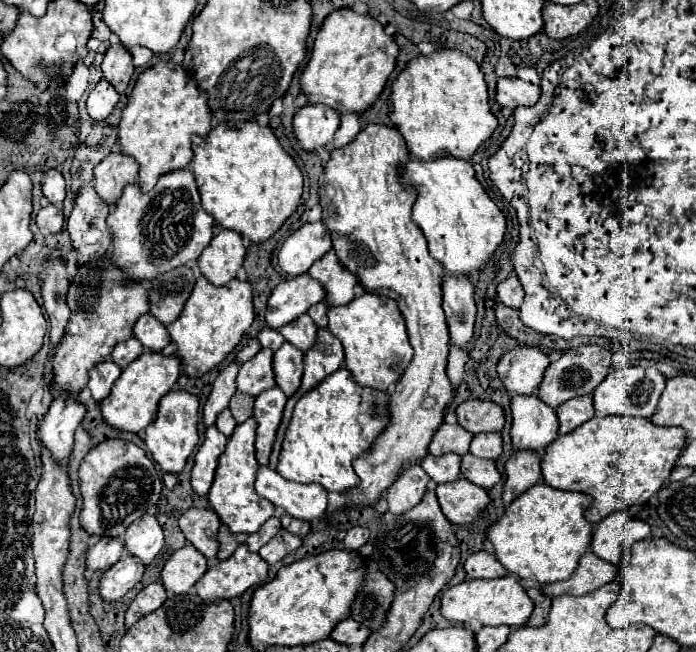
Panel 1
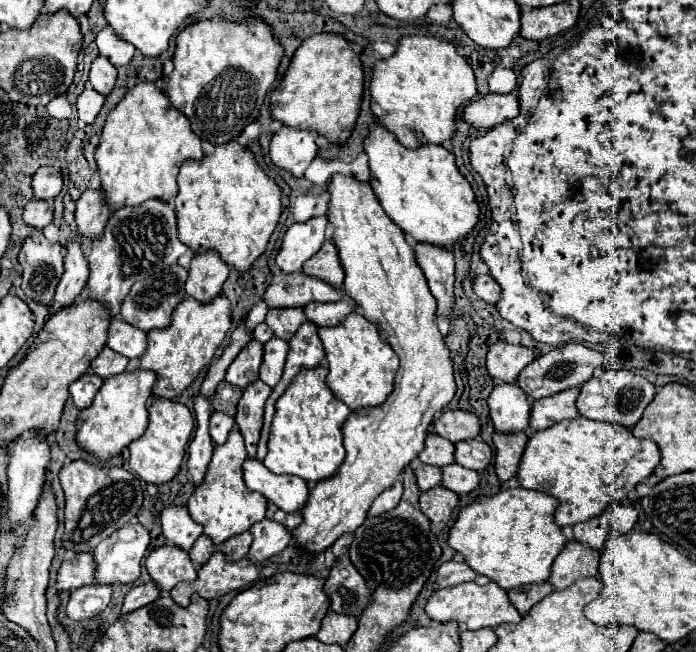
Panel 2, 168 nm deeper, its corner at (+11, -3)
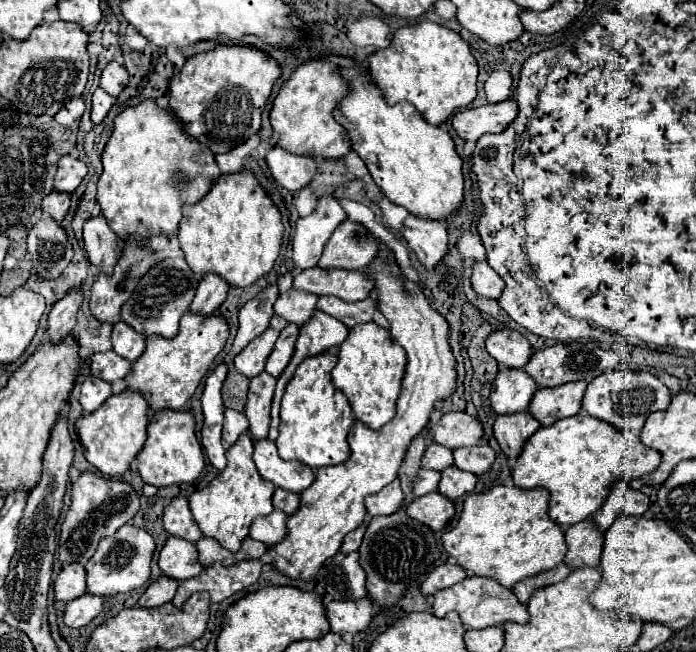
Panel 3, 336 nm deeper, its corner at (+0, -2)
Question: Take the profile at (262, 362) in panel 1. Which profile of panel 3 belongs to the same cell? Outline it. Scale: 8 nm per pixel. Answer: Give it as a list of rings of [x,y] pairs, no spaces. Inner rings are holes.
[[[267,327],[267,331],[259,337],[255,337],[251,343],[247,343],[247,347],[235,355],[233,365],[239,373],[247,375],[249,379],[259,375],[265,369],[265,361],[269,357],[269,353],[273,351],[273,345],[277,341],[277,335],[273,327]]]

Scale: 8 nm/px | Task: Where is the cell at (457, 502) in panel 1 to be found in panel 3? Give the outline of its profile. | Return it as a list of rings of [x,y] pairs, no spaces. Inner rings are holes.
[[[435,491],[435,493],[429,493],[429,495],[417,497],[413,503],[409,503],[405,507],[405,513],[411,519],[417,519],[417,521],[425,523],[433,531],[439,531],[455,515],[455,505],[453,505],[451,499],[447,499],[447,497],[443,497]]]

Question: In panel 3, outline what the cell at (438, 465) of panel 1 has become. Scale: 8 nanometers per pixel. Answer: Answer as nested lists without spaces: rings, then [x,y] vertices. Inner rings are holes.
[[[421,469],[419,475],[415,475],[413,479],[413,495],[423,497],[427,493],[433,493],[437,491],[437,483],[439,483],[439,471]]]

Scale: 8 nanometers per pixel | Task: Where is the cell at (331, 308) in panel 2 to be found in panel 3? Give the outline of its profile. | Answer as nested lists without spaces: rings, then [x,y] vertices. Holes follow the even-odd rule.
[[[319,297],[317,309],[329,313],[331,317],[339,319],[347,327],[355,327],[359,323],[371,321],[371,317],[375,313],[375,301],[371,297],[367,297],[363,301],[347,303],[347,301],[341,301],[339,297]]]

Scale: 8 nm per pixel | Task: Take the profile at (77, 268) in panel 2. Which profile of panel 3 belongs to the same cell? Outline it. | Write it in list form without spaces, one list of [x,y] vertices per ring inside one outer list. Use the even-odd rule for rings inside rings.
[[[71,289],[63,299],[59,299],[53,305],[45,329],[45,337],[49,343],[55,345],[73,333],[77,325],[77,311],[81,307],[81,301],[83,301],[81,289]]]

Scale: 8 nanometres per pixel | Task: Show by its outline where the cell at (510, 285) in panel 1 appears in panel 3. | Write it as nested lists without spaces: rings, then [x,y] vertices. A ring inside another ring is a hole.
[[[475,263],[473,265],[471,285],[473,285],[475,293],[489,297],[489,299],[497,299],[497,295],[501,295],[503,287],[505,287],[503,279],[491,267],[487,267],[487,263]]]

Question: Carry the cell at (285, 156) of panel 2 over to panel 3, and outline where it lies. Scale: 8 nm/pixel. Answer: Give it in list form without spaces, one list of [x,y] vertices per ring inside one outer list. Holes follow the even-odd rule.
[[[273,147],[267,157],[267,167],[273,177],[273,181],[287,189],[289,193],[297,193],[299,189],[307,187],[315,175],[317,163],[313,157],[305,155],[291,155],[289,151],[281,147]]]

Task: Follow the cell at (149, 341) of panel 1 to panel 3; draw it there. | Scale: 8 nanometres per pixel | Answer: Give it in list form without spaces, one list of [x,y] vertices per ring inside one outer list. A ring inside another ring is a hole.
[[[119,321],[113,325],[113,335],[111,335],[111,345],[113,351],[129,361],[135,361],[141,357],[145,351],[145,337],[139,335],[135,329],[127,327],[127,323]]]

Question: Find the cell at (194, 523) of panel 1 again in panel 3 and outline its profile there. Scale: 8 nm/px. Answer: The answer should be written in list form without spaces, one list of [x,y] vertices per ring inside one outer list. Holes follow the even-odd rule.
[[[175,497],[163,511],[163,527],[181,539],[187,539],[191,543],[201,539],[201,531],[189,511],[189,503],[185,497]]]

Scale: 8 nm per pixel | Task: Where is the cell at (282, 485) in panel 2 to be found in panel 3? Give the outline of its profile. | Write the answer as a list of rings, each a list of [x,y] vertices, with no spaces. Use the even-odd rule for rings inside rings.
[[[259,439],[253,443],[253,461],[257,465],[257,471],[263,479],[275,483],[281,489],[301,493],[315,481],[315,473],[311,467],[299,463],[299,461],[285,461],[279,459],[275,443],[269,439]]]

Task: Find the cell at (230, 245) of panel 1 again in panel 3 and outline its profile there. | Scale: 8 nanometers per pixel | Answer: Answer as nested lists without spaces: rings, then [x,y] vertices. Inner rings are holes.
[[[205,275],[197,287],[197,295],[191,301],[189,313],[197,315],[213,315],[221,307],[227,297],[227,283],[219,279],[219,275]]]

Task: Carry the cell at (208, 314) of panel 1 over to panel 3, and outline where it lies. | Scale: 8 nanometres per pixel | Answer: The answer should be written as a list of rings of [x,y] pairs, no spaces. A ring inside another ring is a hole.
[[[185,313],[181,319],[179,333],[173,339],[163,339],[159,335],[147,337],[145,341],[147,347],[143,355],[131,365],[129,375],[123,379],[125,389],[143,393],[151,411],[183,409],[183,405],[195,393],[199,381],[211,369],[215,357],[221,353],[227,337],[229,337],[229,327],[221,315],[203,317],[203,315]]]

